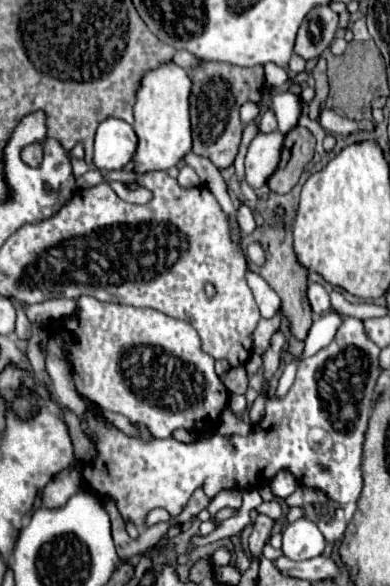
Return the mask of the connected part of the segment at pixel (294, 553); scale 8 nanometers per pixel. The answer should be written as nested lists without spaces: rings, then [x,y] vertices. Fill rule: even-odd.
[[[301,517],[283,529],[283,547],[281,549],[289,559],[303,561],[303,559],[317,557],[323,553],[325,545],[327,543],[325,543],[317,523],[307,517]]]

